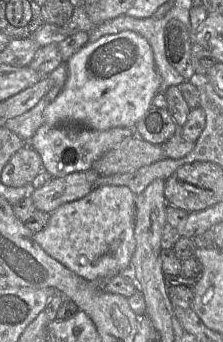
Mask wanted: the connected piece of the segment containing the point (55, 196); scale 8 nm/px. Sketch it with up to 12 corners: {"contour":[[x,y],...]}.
{"contour":[[93,169],[73,172],[34,189],[37,210],[51,213],[95,187]]}

